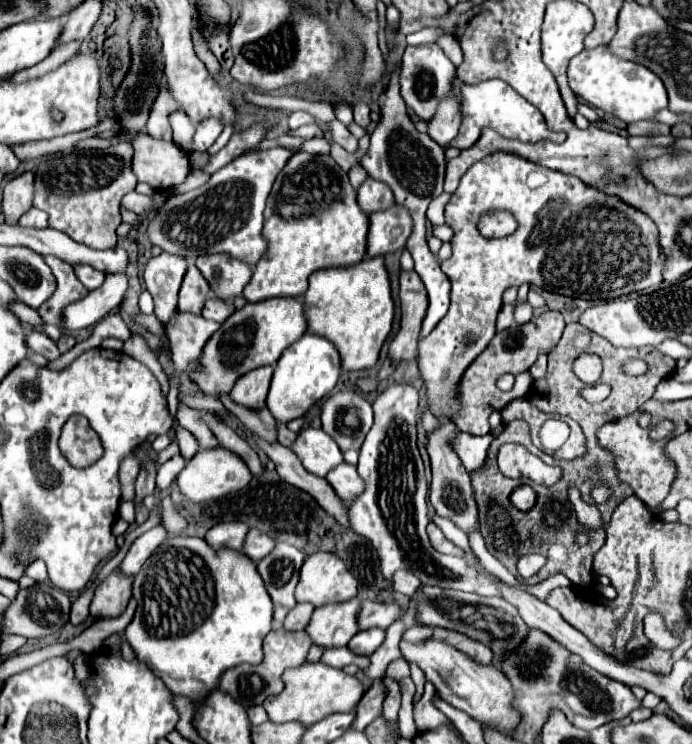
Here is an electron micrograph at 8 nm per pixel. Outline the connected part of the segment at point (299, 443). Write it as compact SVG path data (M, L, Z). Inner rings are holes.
M301 429L291 449L297 453L303 467L317 477L325 477L343 461L339 445L323 429Z

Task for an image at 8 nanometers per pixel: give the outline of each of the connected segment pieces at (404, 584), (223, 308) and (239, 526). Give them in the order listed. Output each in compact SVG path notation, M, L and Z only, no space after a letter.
M397 571L393 589L399 591L399 593L403 593L403 595L407 595L407 597L411 597L419 585L421 585L421 581L413 573L409 573L409 571Z
M209 297L201 309L201 315L205 319L213 319L213 321L225 321L231 313L235 311L233 303L217 299L217 297Z
M219 523L215 527L211 527L205 535L205 541L213 547L213 549L235 549L239 551L243 541L245 541L245 533L249 531L249 527L245 523Z

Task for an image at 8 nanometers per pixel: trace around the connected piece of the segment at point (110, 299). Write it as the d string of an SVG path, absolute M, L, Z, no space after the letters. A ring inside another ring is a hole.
M109 273L99 289L91 291L85 299L65 307L65 331L77 331L89 325L97 325L103 317L107 317L121 305L127 285L129 279L125 273Z

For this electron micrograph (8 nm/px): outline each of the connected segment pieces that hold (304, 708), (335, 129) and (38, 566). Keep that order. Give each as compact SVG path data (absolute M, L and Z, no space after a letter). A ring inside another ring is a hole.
M303 663L297 669L287 669L283 673L285 689L283 693L275 697L267 697L263 703L269 721L273 723L287 723L287 721L299 721L301 725L309 727L333 713L349 713L357 707L357 703L363 697L363 685L357 681L357 677L343 673L341 669L329 667L325 663Z
M333 119L333 121L329 123L329 133L331 133L333 141L335 141L335 143L339 143L345 151L353 153L353 151L357 149L357 139L349 133L349 129L347 129L341 121Z
M33 561L29 567L27 567L27 575L29 577L33 577L37 583L41 583L41 581L47 581L47 567L45 567L45 563L43 561Z

